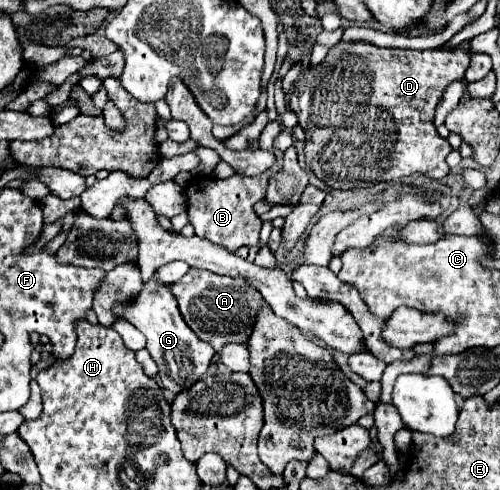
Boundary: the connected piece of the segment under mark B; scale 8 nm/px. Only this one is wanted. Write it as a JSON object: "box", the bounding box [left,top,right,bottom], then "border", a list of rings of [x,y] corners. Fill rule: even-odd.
{"box":[187,149,283,251],"border":[[[275,149],[275,155],[277,155],[275,167],[255,177],[247,177],[239,173],[235,173],[229,179],[215,179],[209,175],[195,177],[187,185],[187,199],[189,199],[187,215],[189,215],[189,223],[195,227],[195,235],[207,237],[211,243],[221,245],[229,251],[237,251],[243,245],[247,247],[257,245],[261,233],[261,219],[253,211],[253,205],[263,201],[263,193],[267,193],[271,175],[275,175],[279,171],[279,165],[283,165],[283,151]]]}

